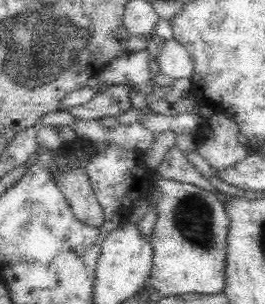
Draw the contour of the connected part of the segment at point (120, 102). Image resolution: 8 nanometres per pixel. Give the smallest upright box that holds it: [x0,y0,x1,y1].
[62,84,130,120]

